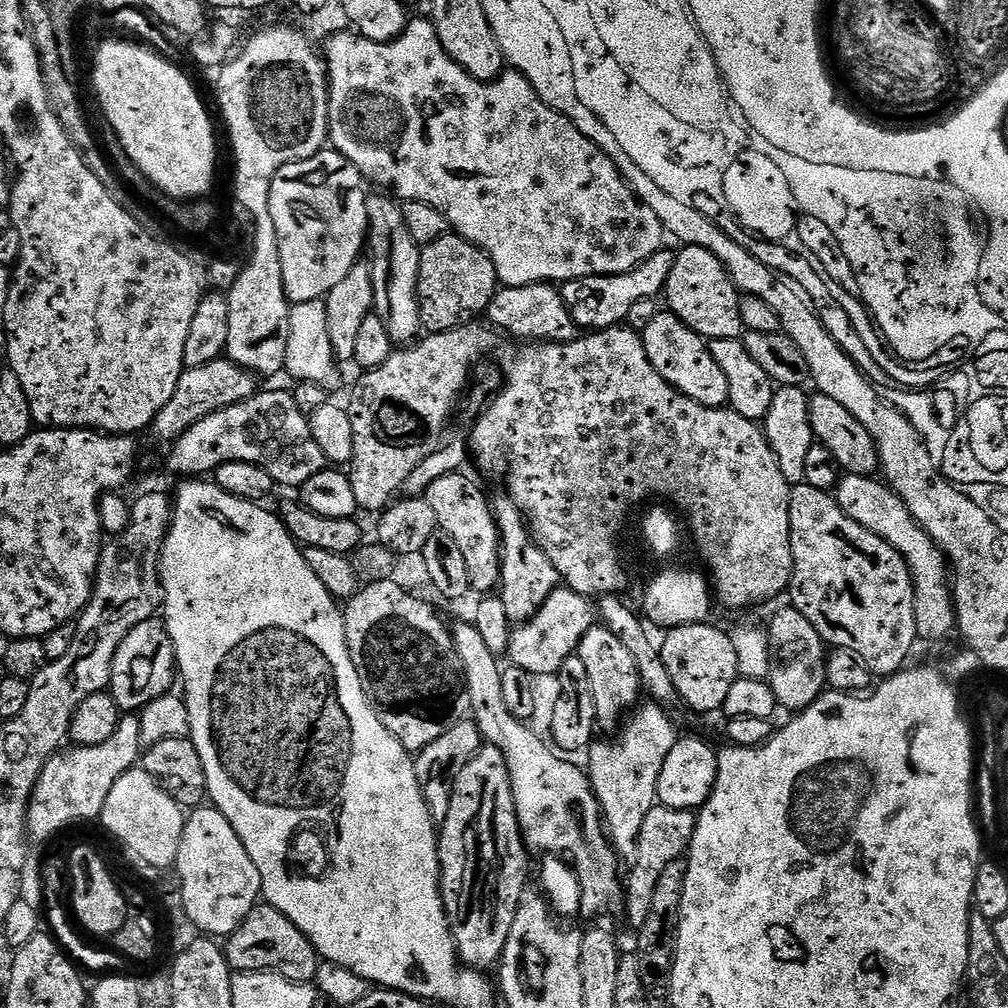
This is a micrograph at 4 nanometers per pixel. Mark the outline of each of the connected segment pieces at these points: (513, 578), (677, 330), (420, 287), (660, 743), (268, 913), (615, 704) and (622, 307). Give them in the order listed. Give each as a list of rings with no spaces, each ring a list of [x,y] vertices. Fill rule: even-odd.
[[[500,494],[500,497],[494,500],[494,511],[502,541],[498,597],[506,608],[506,618],[513,625],[519,626],[534,619],[543,604],[550,598],[550,594],[561,587],[562,581],[558,570],[554,570],[554,562],[546,558],[544,551],[532,539],[523,512],[507,494]]]
[[[663,311],[642,328],[646,354],[654,370],[658,370],[658,374],[662,374],[662,378],[666,378],[670,386],[686,394],[686,398],[694,398],[694,402],[707,408],[725,407],[728,404],[730,386],[718,362],[714,362],[714,354],[710,354],[708,341],[694,330],[690,330],[690,326],[686,326],[686,322],[679,320],[672,311]]]
[[[449,234],[438,238],[438,242],[423,245],[418,266],[417,302],[425,333],[452,332],[471,325],[475,316],[483,317],[487,313],[497,291],[494,262],[468,240]]]
[[[655,702],[646,704],[627,717],[628,725],[626,720],[617,740],[597,739],[586,752],[588,780],[600,803],[607,835],[612,847],[624,858],[635,853],[642,822],[646,822],[646,814],[657,807],[658,774],[662,774],[662,762],[666,762],[666,754],[674,750],[678,739],[676,724],[667,716],[669,713]]]
[[[267,902],[257,903],[250,914],[233,930],[223,945],[224,954],[233,973],[276,972],[282,978],[295,984],[306,984],[316,979],[316,971],[321,964],[321,957],[312,945],[312,941],[286,918],[274,906]]]
[[[605,626],[592,627],[585,634],[580,642],[578,655],[586,665],[586,678],[590,678],[590,690],[594,690],[597,721],[604,723],[605,720],[608,724],[619,725],[625,713],[637,707],[636,699],[642,696],[638,666],[634,664],[633,655]]]
[[[661,250],[654,253],[649,260],[643,260],[637,268],[617,276],[587,276],[577,280],[563,281],[560,296],[572,315],[577,329],[603,330],[614,328],[625,323],[624,320],[640,303],[644,296],[660,296],[670,278],[670,270],[676,261],[676,252]]]

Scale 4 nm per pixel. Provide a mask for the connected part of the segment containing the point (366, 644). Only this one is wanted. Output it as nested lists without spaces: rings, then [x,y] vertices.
[[[395,579],[387,580],[386,582],[374,582],[373,584],[364,584],[357,591],[356,595],[351,600],[347,601],[346,607],[343,609],[344,625],[346,626],[346,642],[350,650],[350,658],[354,662],[354,666],[358,670],[360,679],[366,685],[366,691],[373,701],[381,709],[393,708],[396,712],[380,712],[380,721],[386,726],[386,730],[390,730],[390,734],[394,734],[394,738],[398,738],[398,742],[402,742],[402,746],[409,754],[418,754],[426,746],[430,746],[430,742],[438,742],[438,738],[442,738],[442,734],[446,734],[449,726],[461,723],[462,716],[459,716],[456,711],[461,707],[465,707],[468,699],[468,686],[464,682],[464,668],[460,664],[460,655],[456,652],[456,644],[452,640],[452,634],[449,625],[444,625],[444,620],[427,604],[424,600],[419,600],[416,596],[411,596],[402,585],[396,584]]]

